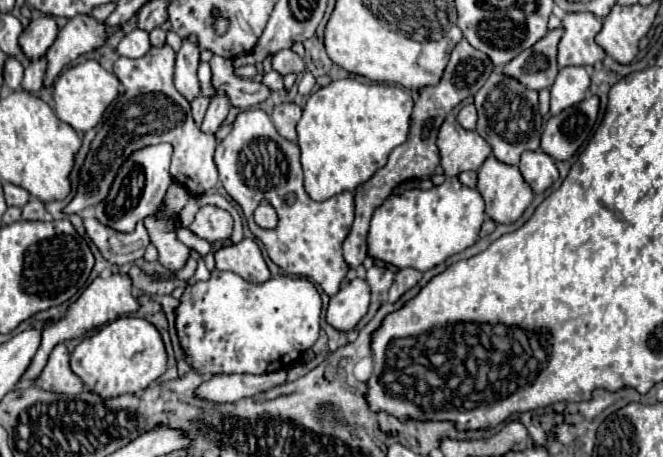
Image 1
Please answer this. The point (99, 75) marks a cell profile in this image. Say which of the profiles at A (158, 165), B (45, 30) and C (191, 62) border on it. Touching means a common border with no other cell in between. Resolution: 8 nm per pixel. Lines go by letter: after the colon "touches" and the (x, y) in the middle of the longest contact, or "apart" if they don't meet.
A: apart
B: apart
C: apart

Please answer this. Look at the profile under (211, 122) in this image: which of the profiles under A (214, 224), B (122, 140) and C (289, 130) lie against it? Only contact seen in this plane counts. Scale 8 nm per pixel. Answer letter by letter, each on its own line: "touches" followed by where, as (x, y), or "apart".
A: apart
B: touches (205, 132)
C: apart

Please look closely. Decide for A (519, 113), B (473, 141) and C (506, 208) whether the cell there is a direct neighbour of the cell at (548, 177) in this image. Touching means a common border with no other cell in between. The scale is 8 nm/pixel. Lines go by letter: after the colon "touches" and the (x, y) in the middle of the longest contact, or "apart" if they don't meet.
A: touches (526, 151)
B: apart
C: touches (525, 180)

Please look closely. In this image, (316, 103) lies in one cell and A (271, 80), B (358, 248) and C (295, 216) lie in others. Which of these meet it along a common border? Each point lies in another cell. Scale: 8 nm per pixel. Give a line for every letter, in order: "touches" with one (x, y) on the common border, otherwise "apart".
A: apart
B: touches (391, 150)
C: touches (303, 180)

